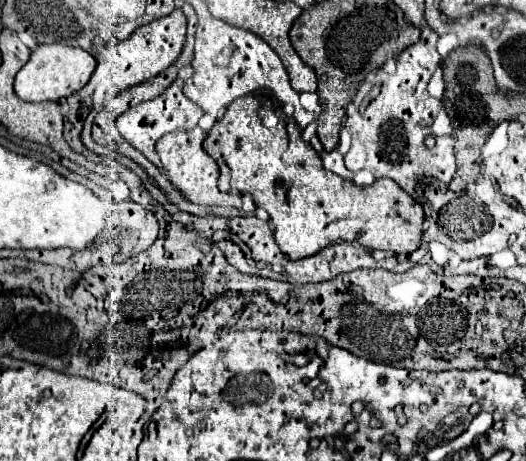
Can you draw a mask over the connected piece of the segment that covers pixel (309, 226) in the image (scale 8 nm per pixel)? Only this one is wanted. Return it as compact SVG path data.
M259 90L234 100L228 106L228 112L216 120L202 146L220 166L218 188L222 192L238 190L240 194L250 194L256 206L268 212L274 224L276 244L290 260L314 256L316 252L336 242L358 242L368 250L380 248L394 254L412 254L418 250L424 222L420 204L416 204L412 196L408 196L396 182L388 178L380 178L372 186L360 188L350 180L326 172L322 168L320 156L302 138L302 130L298 128L296 120L282 114L281 104L269 90Z

